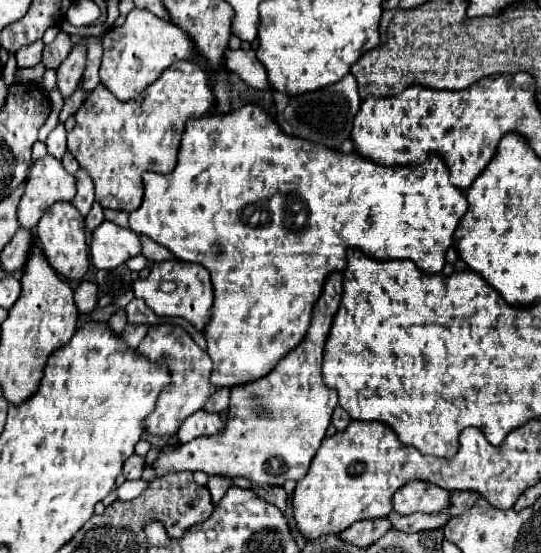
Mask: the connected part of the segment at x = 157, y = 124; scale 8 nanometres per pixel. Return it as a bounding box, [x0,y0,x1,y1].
[68,62,214,212]

